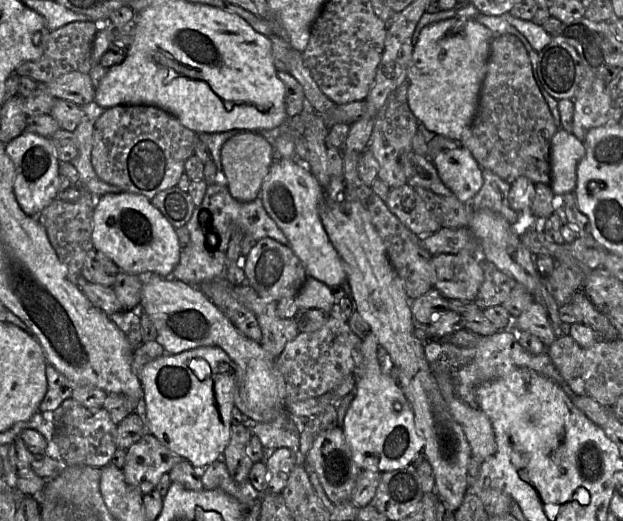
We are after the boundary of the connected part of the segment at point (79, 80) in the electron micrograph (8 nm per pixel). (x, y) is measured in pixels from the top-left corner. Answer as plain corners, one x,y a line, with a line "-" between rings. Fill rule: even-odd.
80,72
64,74
49,83
39,84
39,86
52,97
71,101
79,106
93,102
96,92
90,74

